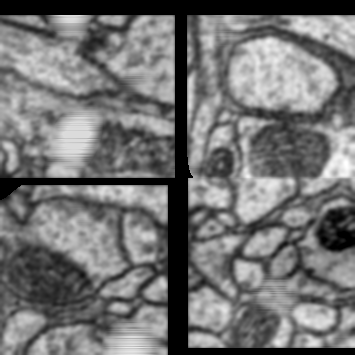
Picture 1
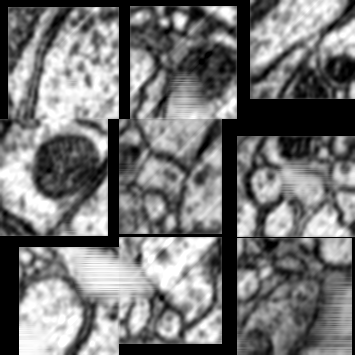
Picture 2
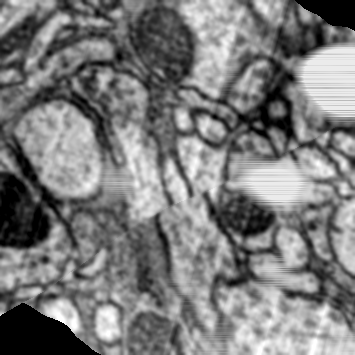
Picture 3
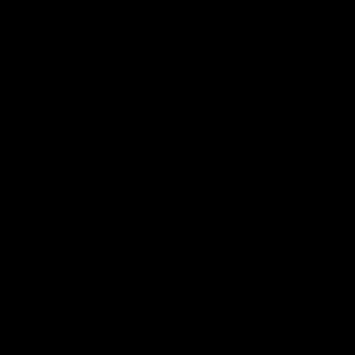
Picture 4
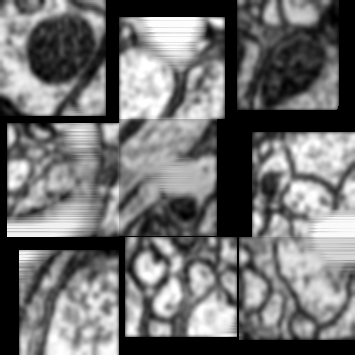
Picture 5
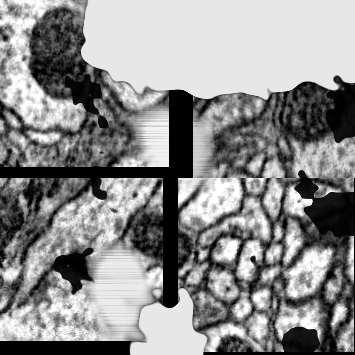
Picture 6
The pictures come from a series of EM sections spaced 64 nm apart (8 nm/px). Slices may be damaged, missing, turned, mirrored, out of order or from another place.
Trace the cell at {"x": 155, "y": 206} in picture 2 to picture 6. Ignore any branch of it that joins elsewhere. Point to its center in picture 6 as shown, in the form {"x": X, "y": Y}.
{"x": 274, "y": 254}

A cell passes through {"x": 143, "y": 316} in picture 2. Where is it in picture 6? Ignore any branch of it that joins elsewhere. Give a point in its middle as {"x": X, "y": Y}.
{"x": 260, "y": 326}

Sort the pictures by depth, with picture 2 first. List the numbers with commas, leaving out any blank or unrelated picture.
2, 5, 1, 3, 6

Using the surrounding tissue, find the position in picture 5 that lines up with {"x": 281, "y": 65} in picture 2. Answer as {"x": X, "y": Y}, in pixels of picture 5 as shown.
{"x": 129, "y": 203}

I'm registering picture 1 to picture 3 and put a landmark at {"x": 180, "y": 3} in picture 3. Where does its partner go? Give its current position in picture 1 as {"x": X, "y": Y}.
{"x": 31, "y": 238}

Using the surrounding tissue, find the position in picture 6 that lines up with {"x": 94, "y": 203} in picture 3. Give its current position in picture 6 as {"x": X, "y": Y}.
{"x": 117, "y": 118}

